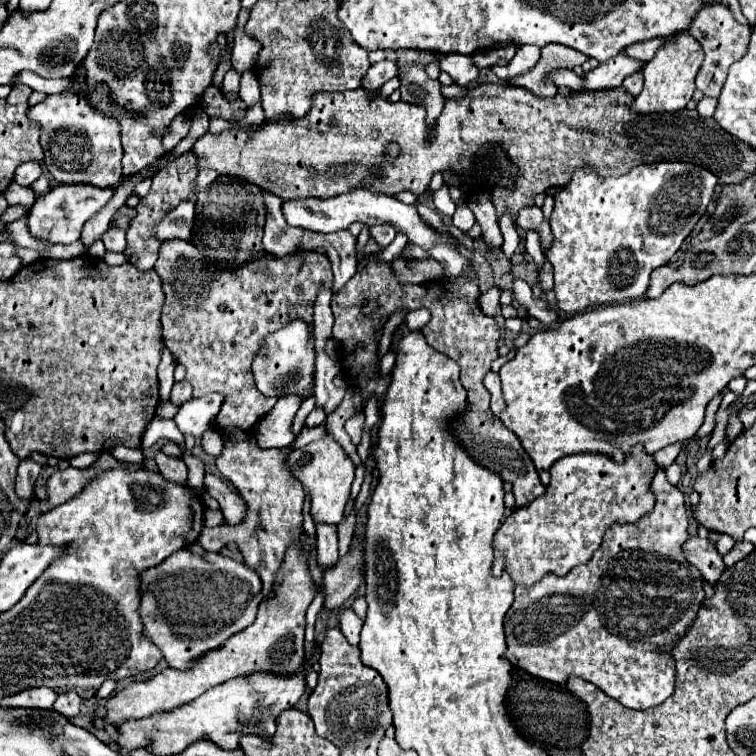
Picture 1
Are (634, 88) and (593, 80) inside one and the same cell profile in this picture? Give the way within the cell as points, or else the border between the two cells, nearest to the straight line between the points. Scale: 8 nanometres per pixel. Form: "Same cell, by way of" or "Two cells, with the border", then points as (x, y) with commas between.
Two cells, with the border (622, 85), (623, 80), (625, 80), (625, 78), (628, 78), (629, 76), (636, 74), (637, 72), (642, 72)

